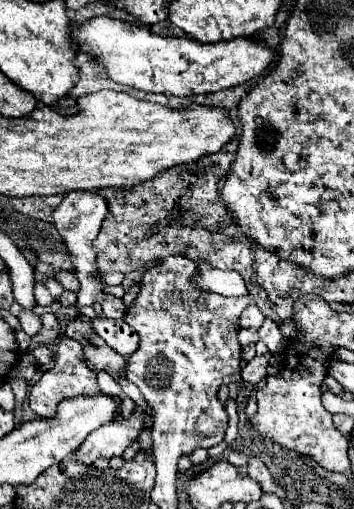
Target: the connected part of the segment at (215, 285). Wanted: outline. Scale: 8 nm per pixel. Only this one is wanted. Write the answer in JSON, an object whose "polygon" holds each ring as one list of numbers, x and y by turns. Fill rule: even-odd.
{"polygon":[[198,269,196,285,200,289,208,289,210,293,220,295,248,295,248,289,242,277,236,271,220,271,220,269]]}

